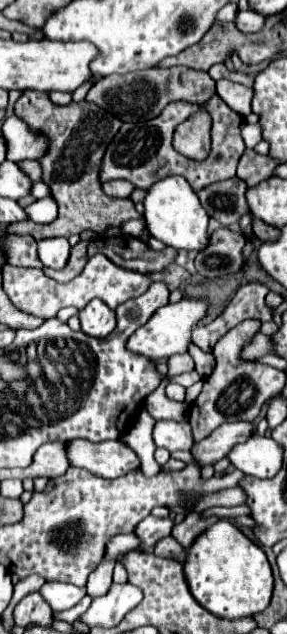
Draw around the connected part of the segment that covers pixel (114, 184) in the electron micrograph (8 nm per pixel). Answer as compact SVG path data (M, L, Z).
M106 181L102 187L110 197L130 197L130 193L136 189L130 181Z

